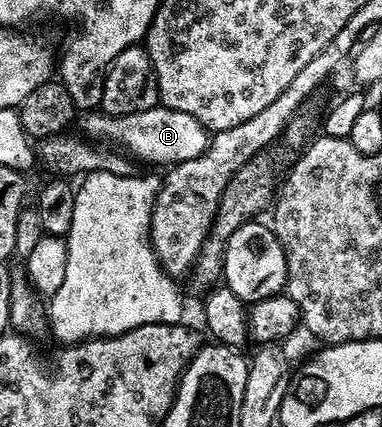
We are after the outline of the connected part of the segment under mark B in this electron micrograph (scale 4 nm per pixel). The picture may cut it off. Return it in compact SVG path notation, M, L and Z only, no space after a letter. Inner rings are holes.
M160 106L124 116L108 116L102 110L91 110L84 116L87 116L81 129L84 137L96 142L110 142L136 161L144 160L147 164L180 164L189 158L197 158L209 143L208 129L203 127L200 120L193 118L193 114L185 114L172 108Z

